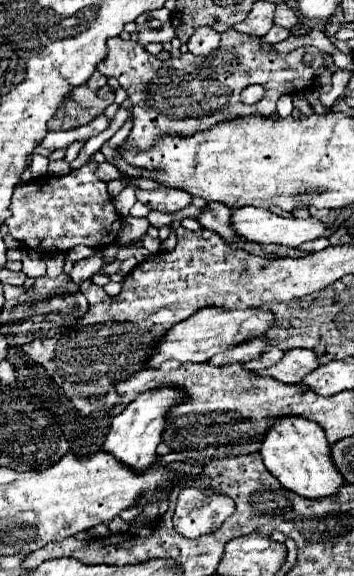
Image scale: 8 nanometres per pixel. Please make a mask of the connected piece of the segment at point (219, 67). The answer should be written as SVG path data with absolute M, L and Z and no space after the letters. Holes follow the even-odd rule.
M226 30L222 32L218 54L194 56L186 52L180 58L170 58L166 62L148 54L138 42L116 36L108 40L108 58L100 62L98 72L116 78L120 86L126 88L132 102L134 128L122 148L146 150L164 134L190 136L222 120L254 112L276 116L276 100L284 94L296 94L298 88L304 90L304 82L310 82L320 66L324 66L324 52L312 46L296 48L292 52L276 52L272 44L262 42L260 38ZM306 52L314 56L312 66L302 64ZM250 84L260 84L266 90L256 106L242 104L240 100L240 92Z

